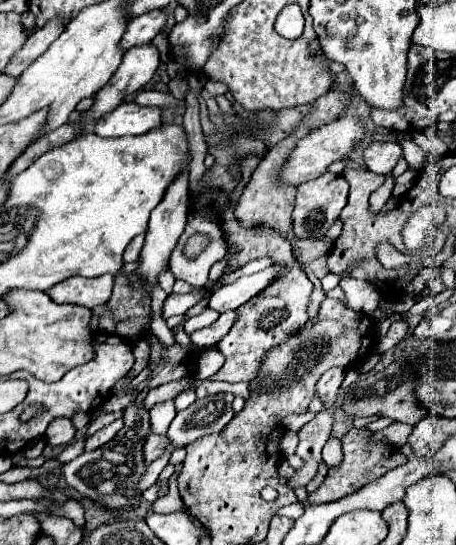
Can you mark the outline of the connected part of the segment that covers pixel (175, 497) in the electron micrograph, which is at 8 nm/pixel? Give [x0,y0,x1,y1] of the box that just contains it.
[153,463,185,515]

